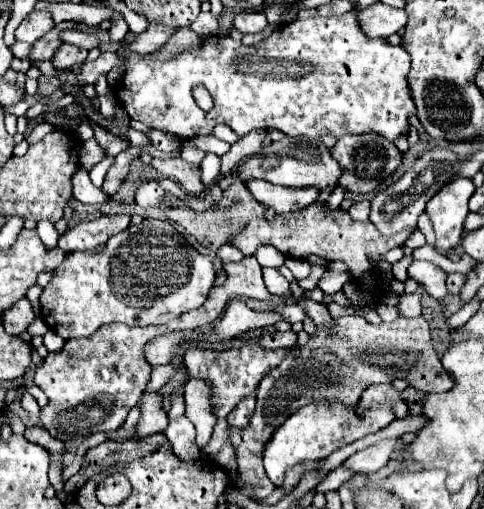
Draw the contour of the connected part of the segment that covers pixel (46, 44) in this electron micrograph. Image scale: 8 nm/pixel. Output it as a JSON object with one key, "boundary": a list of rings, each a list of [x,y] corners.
{"boundary":[[[63,21],[59,24],[55,24],[53,30],[49,30],[43,38],[39,38],[35,44],[33,44],[33,54],[29,56],[31,62],[35,60],[51,60],[51,56],[55,54],[55,48],[59,48],[61,40],[59,40],[59,32],[61,30],[73,30],[75,29],[75,21]]]}

